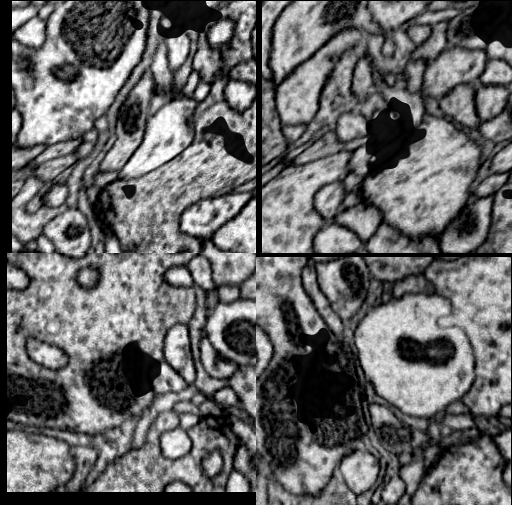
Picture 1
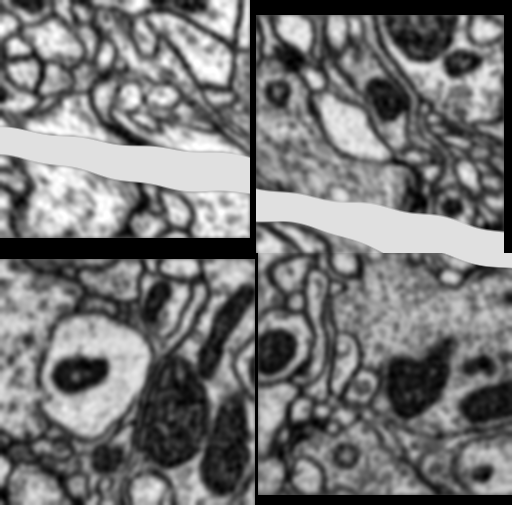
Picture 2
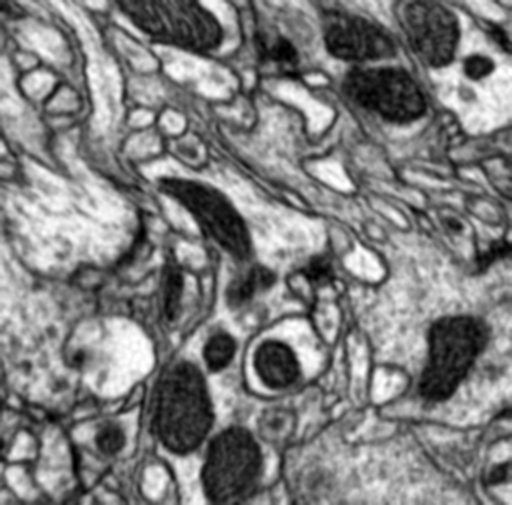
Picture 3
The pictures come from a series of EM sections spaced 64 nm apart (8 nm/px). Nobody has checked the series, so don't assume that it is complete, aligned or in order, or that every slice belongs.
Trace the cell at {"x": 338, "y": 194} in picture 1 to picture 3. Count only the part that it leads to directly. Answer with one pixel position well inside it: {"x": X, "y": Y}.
{"x": 180, "y": 221}

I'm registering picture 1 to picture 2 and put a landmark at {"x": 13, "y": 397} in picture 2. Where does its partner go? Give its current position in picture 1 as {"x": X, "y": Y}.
{"x": 491, "y": 375}

